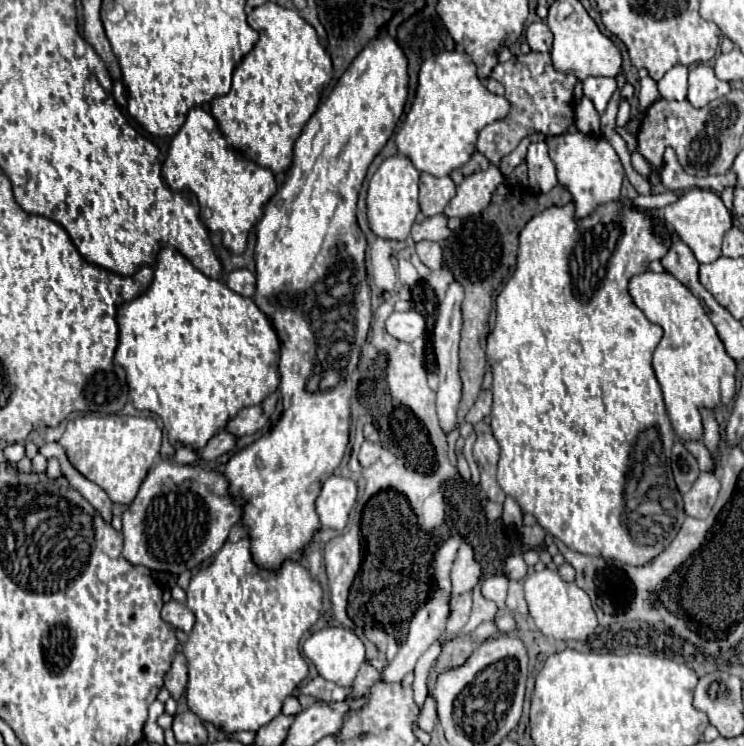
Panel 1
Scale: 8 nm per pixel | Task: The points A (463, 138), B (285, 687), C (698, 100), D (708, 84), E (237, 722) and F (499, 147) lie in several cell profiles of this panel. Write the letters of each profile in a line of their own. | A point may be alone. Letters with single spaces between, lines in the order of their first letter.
A
B E
C D
F

